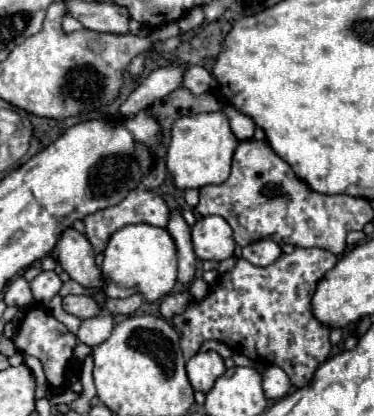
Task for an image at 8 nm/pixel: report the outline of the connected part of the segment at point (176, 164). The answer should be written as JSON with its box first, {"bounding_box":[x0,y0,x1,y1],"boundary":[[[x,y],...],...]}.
{"bounding_box":[168,111,238,189],"boundary":[[[224,111],[200,113],[192,117],[180,117],[172,127],[172,141],[168,147],[168,171],[180,189],[200,189],[210,183],[222,183],[230,175],[230,165],[238,139],[230,129],[230,121]]]}

